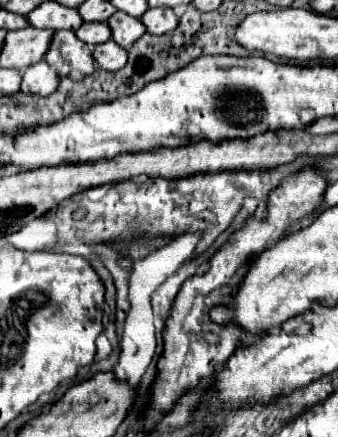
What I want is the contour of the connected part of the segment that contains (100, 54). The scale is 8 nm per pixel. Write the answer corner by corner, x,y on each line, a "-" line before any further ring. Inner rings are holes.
114,40
98,44
94,48
92,56
94,56
94,60
96,60
98,66
102,66
104,70
110,70
110,72
122,68
128,62
128,50
120,48

